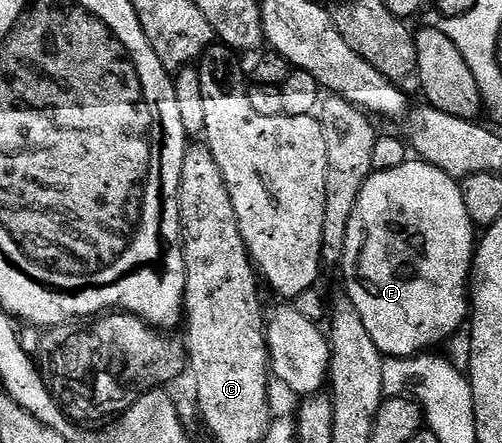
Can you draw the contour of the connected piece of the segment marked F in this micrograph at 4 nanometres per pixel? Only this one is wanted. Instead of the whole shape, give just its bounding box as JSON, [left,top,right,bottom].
[341,159,477,358]

